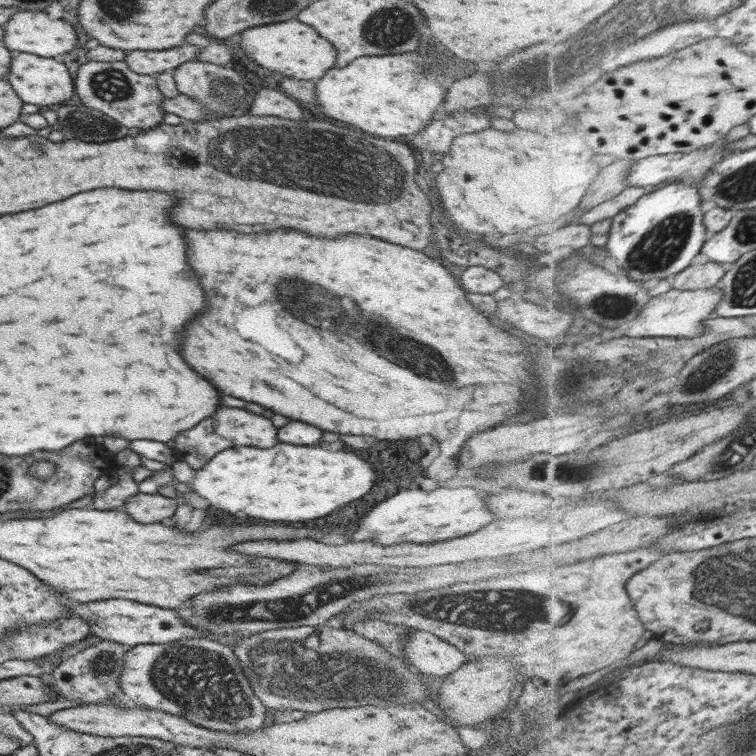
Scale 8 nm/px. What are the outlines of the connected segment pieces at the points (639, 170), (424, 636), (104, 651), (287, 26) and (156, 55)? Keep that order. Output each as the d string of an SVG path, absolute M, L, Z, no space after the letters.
M723 139L699 151L655 155L635 161L627 175L627 186L651 187L669 178L687 175L704 180L714 170L715 163L733 153L724 149L728 142L731 140Z
M410 629L401 649L416 671L436 681L467 662L459 649L425 630Z
M99 640L94 645L61 661L51 672L53 686L57 688L59 697L86 705L99 703L111 696L121 696L117 676L121 672L123 654L127 649L128 647L113 641Z
M289 19L281 24L271 23L265 26L243 29L236 36L238 48L251 58L257 66L277 72L281 77L296 78L297 80L313 80L323 77L323 74L335 66L337 52L331 42L323 40L311 26Z
M196 46L159 51L126 51L122 61L134 74L156 76L161 72L172 71L179 64L195 60L197 53L199 50Z

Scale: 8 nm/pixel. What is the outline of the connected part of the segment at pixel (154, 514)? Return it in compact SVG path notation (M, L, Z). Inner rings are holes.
M137 492L135 496L127 498L127 502L120 508L125 508L123 511L131 516L131 519L141 524L149 524L149 522L159 523L162 518L171 518L177 507L178 503L175 498L168 498L157 493Z

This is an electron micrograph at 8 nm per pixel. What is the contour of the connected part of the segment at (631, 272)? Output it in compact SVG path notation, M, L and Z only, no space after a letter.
M681 181L667 184L645 194L615 218L606 250L633 281L670 280L689 268L693 258L702 252L708 230L701 212L703 198L699 186Z

